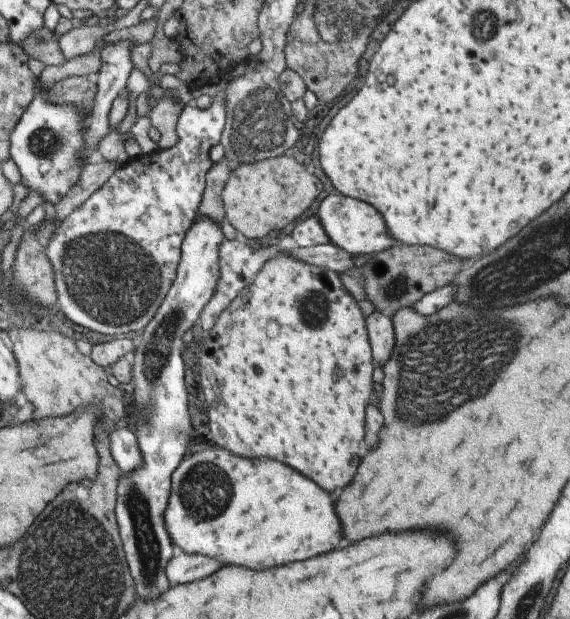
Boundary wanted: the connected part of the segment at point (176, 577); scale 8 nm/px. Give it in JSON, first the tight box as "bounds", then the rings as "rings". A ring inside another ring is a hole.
{"bounds":[165,551,222,587],"rings":[[[182,551],[170,557],[165,566],[165,575],[173,587],[204,578],[220,568],[222,568],[221,562],[215,558],[196,553],[186,554]]]}

